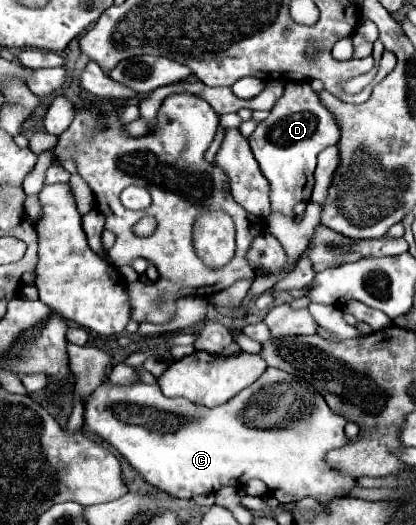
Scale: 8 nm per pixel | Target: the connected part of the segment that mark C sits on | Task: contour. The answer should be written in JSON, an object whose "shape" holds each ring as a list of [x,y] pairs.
{"shape":[[[267,368],[257,382],[215,408],[195,406],[185,398],[167,398],[157,384],[143,382],[131,386],[113,386],[105,382],[87,398],[85,408],[85,426],[115,446],[149,484],[175,498],[211,494],[227,484],[245,486],[251,478],[257,478],[267,484],[283,506],[311,496],[327,508],[331,500],[345,498],[357,484],[357,478],[333,470],[325,460],[327,452],[347,446],[349,438],[343,432],[347,420],[331,412],[323,396],[311,384],[297,380],[279,368]]]}

